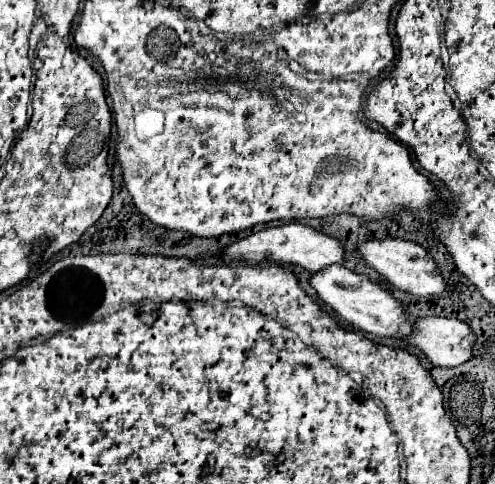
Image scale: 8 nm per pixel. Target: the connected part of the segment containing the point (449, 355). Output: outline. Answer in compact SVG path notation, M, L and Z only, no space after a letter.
M422 317L414 321L418 331L402 339L422 349L434 365L458 367L472 359L476 335L468 323L454 317Z

